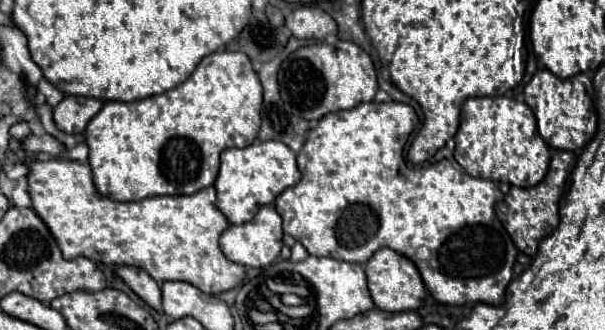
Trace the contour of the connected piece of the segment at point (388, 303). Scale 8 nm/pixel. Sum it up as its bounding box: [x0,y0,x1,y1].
[364,248,426,312]

